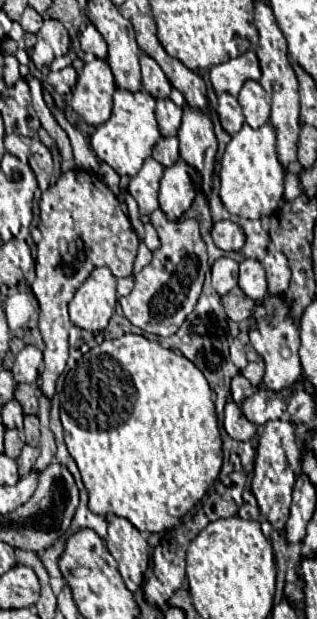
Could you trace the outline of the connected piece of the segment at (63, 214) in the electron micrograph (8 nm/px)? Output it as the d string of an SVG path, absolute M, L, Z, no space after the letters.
M69 169L41 195L39 217L39 231L43 239L37 245L37 277L31 283L31 289L39 301L39 331L45 341L41 391L47 399L53 399L55 381L65 369L69 357L69 301L81 283L91 275L93 267L105 265L115 277L131 275L139 241L111 189L95 173L83 169Z

